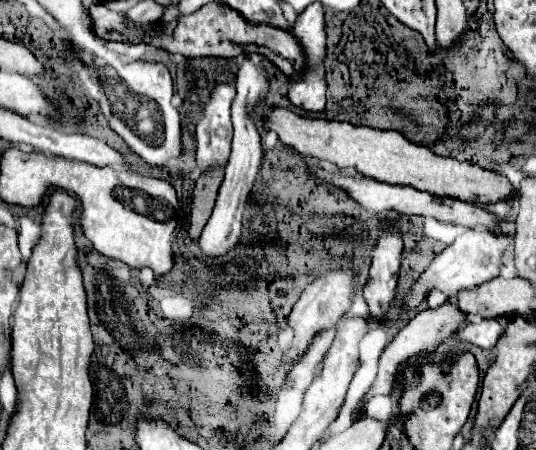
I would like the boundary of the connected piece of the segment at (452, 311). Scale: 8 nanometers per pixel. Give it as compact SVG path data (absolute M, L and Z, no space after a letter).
M442 303L434 309L424 309L420 311L412 321L408 321L408 325L394 337L392 343L388 343L388 347L384 349L384 353L380 355L380 369L378 369L378 377L374 381L374 385L370 387L366 401L372 395L388 395L392 389L392 381L394 375L398 371L398 367L406 365L406 361L412 355L420 355L420 353L432 353L446 337L450 337L454 331L458 331L458 327L462 327L468 321L468 317L464 313L460 313L460 307L456 307L456 303Z

